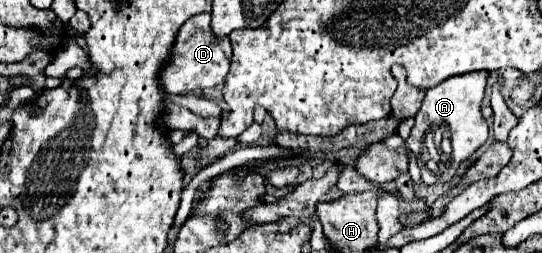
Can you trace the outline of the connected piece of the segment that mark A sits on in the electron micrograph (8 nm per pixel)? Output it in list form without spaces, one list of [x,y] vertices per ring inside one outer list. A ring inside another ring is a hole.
[[[484,70],[462,74],[462,76],[452,76],[444,82],[440,82],[438,86],[426,90],[426,96],[424,96],[424,102],[416,114],[416,124],[412,128],[410,138],[404,142],[404,140],[394,140],[394,136],[388,136],[382,142],[388,148],[400,148],[406,144],[416,154],[424,184],[432,186],[436,182],[448,182],[456,174],[460,162],[466,160],[488,138],[488,124],[480,114],[486,84],[488,84],[488,72],[484,72]],[[438,128],[442,128],[442,130],[448,128],[448,132],[450,132],[450,146],[452,146],[450,156],[438,154],[440,150],[436,150],[436,146],[440,142],[436,138]]]

